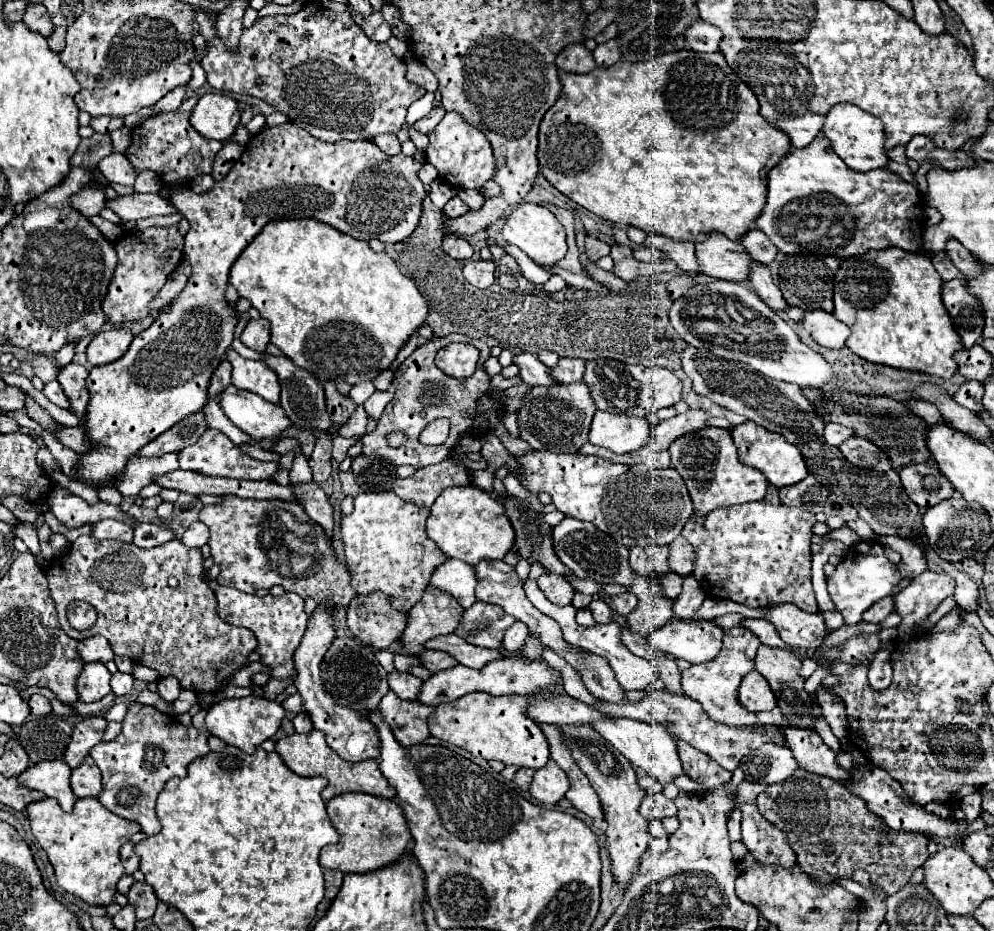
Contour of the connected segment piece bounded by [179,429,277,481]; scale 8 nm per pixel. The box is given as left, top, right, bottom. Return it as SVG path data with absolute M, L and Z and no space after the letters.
M207 429L195 445L179 451L179 467L185 471L197 471L197 473L209 475L209 477L235 477L235 479L257 479L257 481L269 479L277 471L277 463L263 463L263 461L251 459L249 455L241 453L229 441L229 437L225 433L221 433L217 429Z

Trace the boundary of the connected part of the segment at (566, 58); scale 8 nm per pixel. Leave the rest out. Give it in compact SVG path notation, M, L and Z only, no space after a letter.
M581 43L569 45L567 49L563 49L557 55L555 65L557 65L557 69L561 69L565 73L577 73L577 75L585 75L597 67L593 53L587 47L583 47Z

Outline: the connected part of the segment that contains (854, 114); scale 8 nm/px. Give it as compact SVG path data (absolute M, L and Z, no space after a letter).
M847 103L835 105L835 107L825 115L823 133L831 139L833 149L837 151L837 155L839 155L853 171L865 173L865 171L871 171L871 169L885 167L887 161L889 161L887 151L885 151L885 131L883 131L881 119L877 119L875 115L869 115L867 111L859 109L857 105L847 105Z

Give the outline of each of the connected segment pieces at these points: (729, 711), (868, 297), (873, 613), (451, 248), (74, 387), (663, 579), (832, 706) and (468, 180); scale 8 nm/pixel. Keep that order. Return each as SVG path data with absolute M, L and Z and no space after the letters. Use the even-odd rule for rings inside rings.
M737 626L725 630L723 647L721 647L717 659L713 659L709 663L701 663L701 665L691 665L689 669L681 671L683 693L687 697L691 697L693 701L701 703L703 711L709 715L709 719L713 719L717 723L725 723L729 727L747 727L749 731L761 727L755 713L745 711L745 707L741 707L737 703L739 683L741 683L743 675L753 669L753 661L755 661L755 653L757 653L759 645L761 645L759 639L747 629Z
M897 247L883 251L869 251L861 257L849 257L841 261L835 275L835 311L833 315L851 329L847 347L861 359L877 365L887 365L893 369L919 371L933 377L949 379L957 373L957 363L953 355L963 349L961 337L957 335L953 321L941 301L941 277L937 275L931 259L927 255L907 253Z
M885 597L885 599L879 599L877 603L873 603L873 607L869 607L863 615L863 621L865 623L881 623L889 613L895 611L895 601L893 597Z
M447 235L447 239L443 239L443 251L451 259L469 259L469 247L471 245L459 235Z
M69 363L65 369L61 369L57 381L61 383L69 403L71 411L83 419L85 417L85 407L89 405L89 389L87 389L87 375L89 371L77 363Z
M665 571L663 575L657 575L657 577L651 577L653 583L659 583L661 587L661 593L665 593L665 597L669 599L675 599L679 593L681 593L681 585L683 585L683 575L677 575L675 571Z
M825 687L817 689L817 699L823 709L823 717L827 719L831 731L835 737L843 739L847 735L847 719L845 719L845 705L841 699L837 699L833 693L825 691Z
M457 111L445 113L441 123L427 137L429 137L429 147L425 149L425 159L427 159L427 163L431 163L439 171L439 177L445 183L449 183L451 187L455 187L455 189L481 189L489 179L493 179L493 175L495 175L495 157L493 157L493 149L491 149L489 139L481 131L471 127Z

